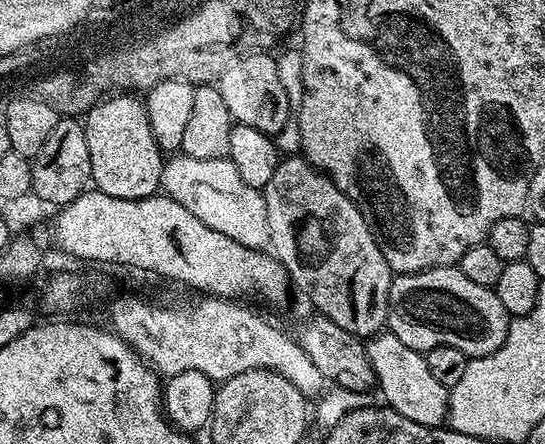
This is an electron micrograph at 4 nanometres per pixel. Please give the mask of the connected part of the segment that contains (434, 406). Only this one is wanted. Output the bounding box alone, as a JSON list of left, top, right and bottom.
[366,331,448,426]

